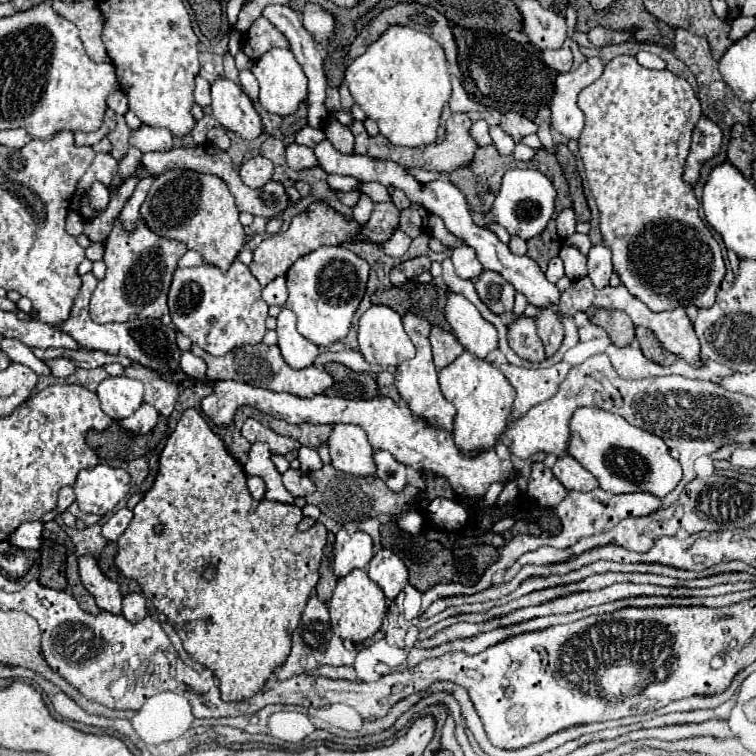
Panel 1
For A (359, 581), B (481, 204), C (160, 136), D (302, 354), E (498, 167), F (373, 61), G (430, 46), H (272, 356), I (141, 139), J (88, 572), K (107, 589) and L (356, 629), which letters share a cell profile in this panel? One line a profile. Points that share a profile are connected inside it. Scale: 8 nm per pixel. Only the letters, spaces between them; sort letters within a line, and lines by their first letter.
A L
B E
C I
D
F G
H
J K

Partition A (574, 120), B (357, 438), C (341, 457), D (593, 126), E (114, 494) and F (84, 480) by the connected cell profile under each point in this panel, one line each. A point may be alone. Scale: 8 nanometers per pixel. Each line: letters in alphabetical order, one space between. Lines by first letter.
A
B C
D
E F

